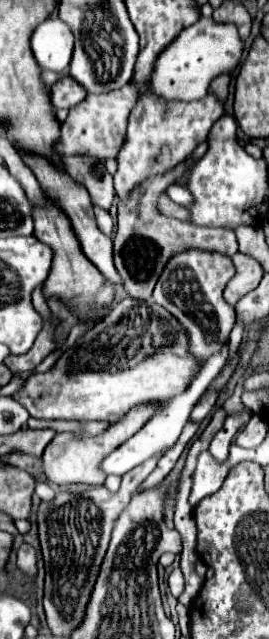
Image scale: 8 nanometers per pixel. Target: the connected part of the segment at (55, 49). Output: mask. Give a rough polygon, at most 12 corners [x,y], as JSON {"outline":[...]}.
{"outline":[[45,19],[31,35],[41,69],[65,71],[73,55],[71,29]]}

